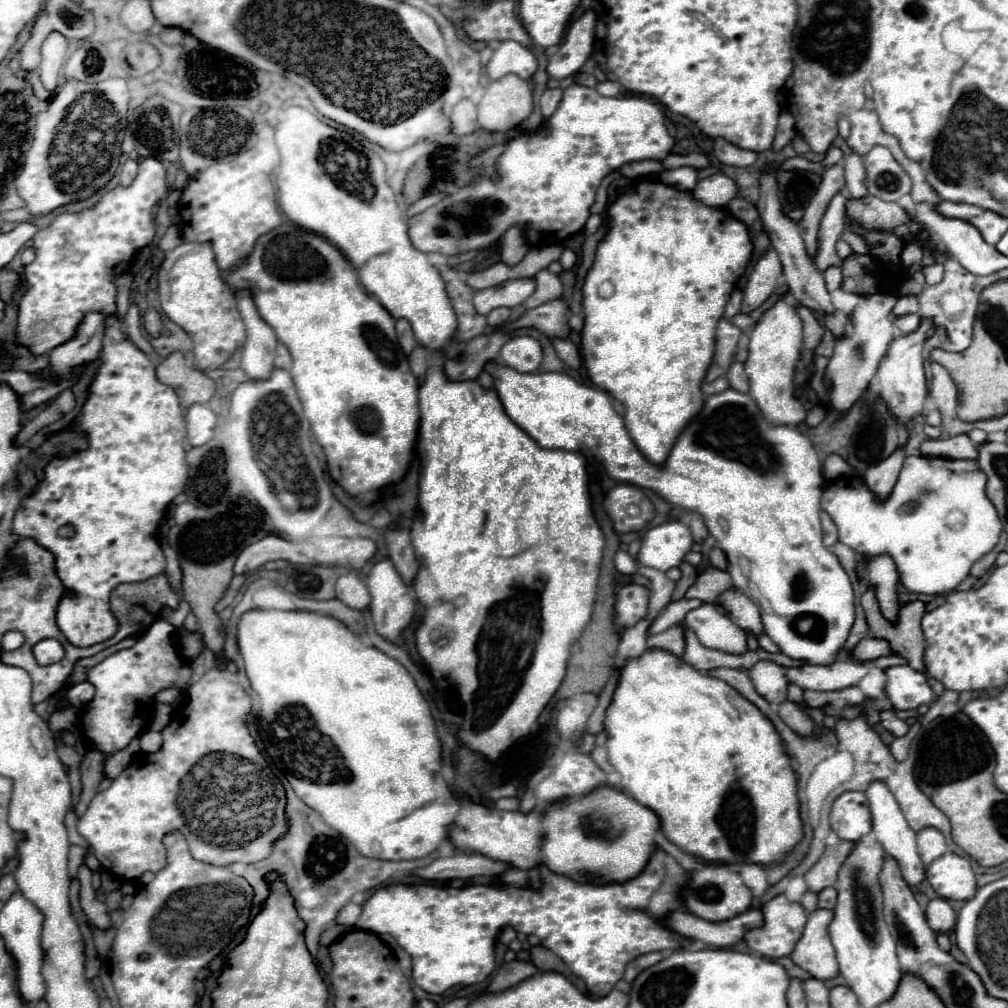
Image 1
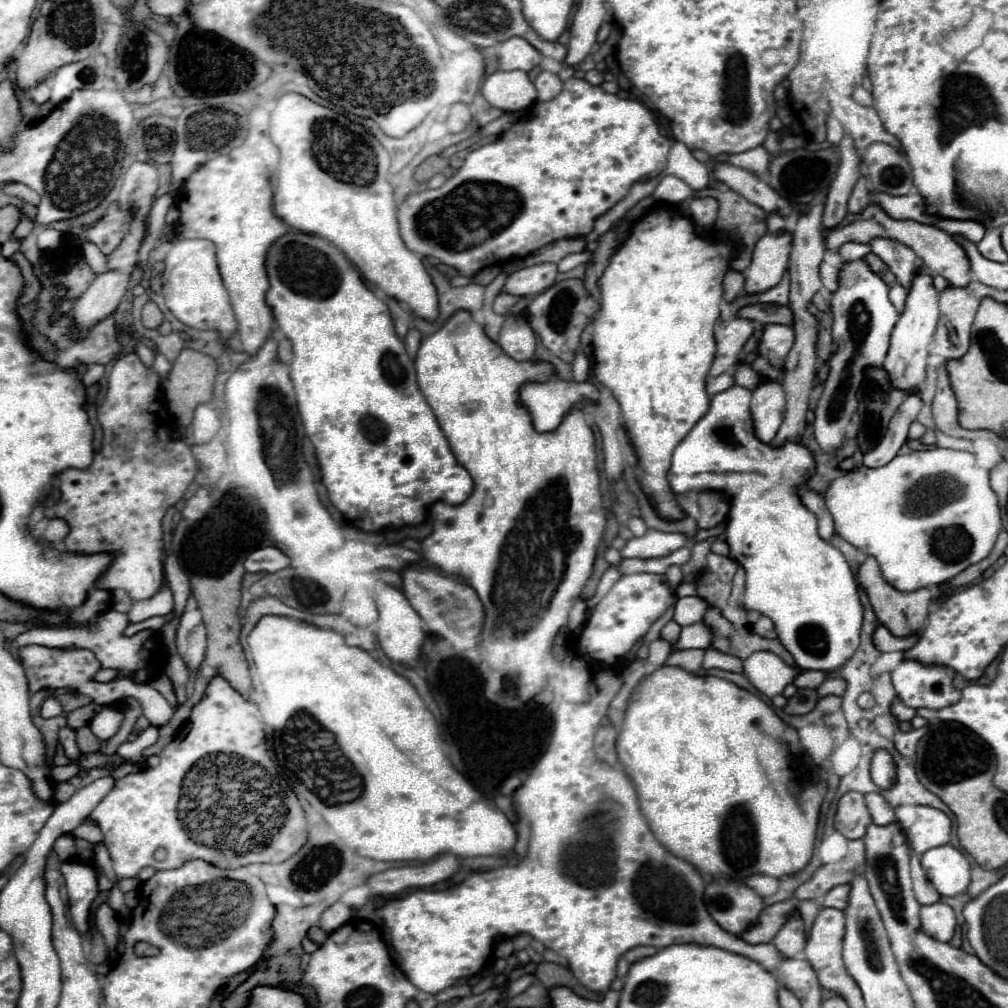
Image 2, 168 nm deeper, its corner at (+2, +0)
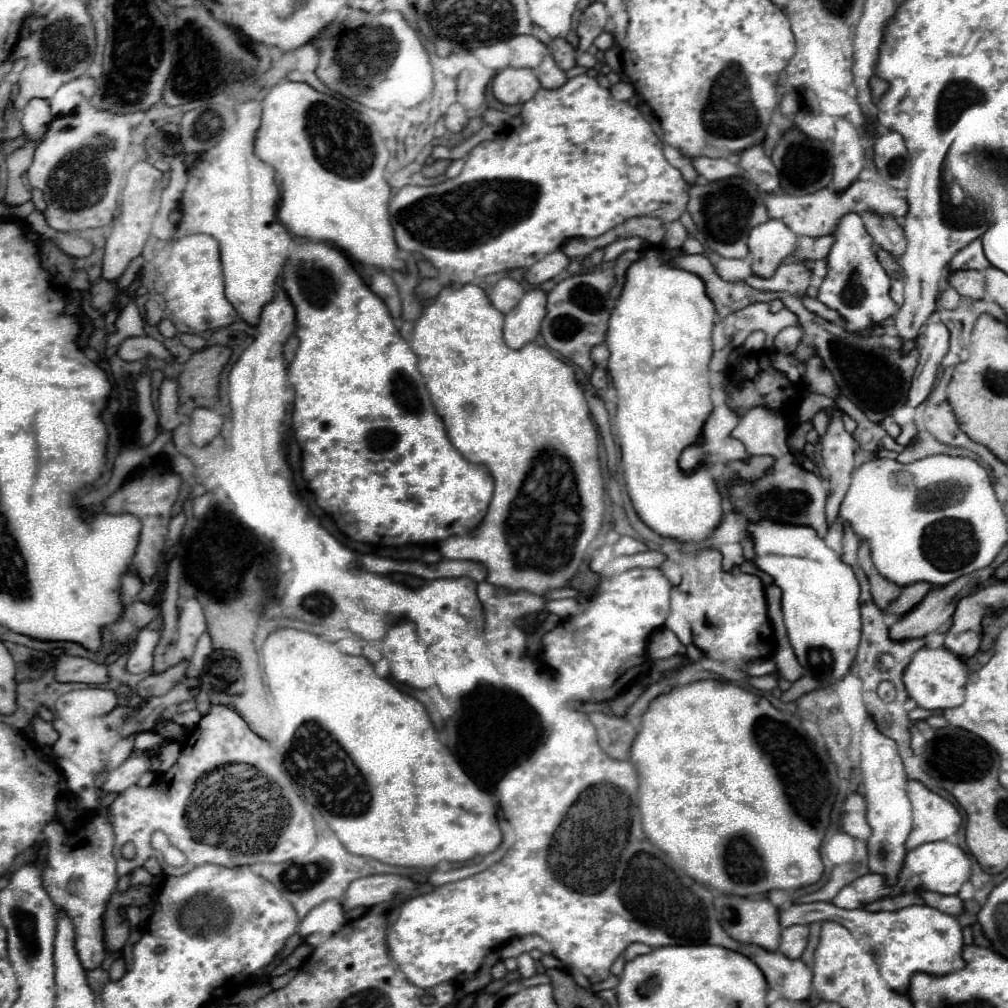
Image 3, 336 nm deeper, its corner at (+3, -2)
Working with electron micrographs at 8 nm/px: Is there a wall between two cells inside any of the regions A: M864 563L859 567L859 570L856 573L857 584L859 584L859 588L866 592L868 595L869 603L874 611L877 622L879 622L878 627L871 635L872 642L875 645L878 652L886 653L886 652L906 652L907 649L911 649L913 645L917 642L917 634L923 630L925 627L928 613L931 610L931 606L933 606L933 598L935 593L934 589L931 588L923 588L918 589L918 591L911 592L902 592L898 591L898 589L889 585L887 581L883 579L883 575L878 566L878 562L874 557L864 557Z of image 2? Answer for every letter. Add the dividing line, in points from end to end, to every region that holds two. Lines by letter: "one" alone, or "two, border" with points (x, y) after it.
A: two, border (879, 624), (881, 623), (898, 637), (916, 636)

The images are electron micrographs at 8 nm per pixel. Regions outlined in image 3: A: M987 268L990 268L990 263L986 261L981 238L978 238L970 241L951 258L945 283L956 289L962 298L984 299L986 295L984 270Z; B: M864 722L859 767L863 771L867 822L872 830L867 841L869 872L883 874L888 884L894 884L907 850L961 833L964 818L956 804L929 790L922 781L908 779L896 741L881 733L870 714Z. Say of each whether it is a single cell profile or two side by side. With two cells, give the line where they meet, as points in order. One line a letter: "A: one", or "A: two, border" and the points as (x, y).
A: two, border (983, 272), (977, 269), (960, 269), (949, 273)
B: two, border (908, 779), (906, 795), (911, 806), (911, 827), (904, 840), (904, 845), (908, 849)

